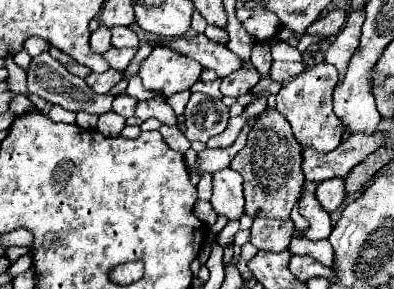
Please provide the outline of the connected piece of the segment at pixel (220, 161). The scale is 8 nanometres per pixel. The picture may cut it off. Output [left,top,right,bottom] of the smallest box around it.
[198,115,258,173]

